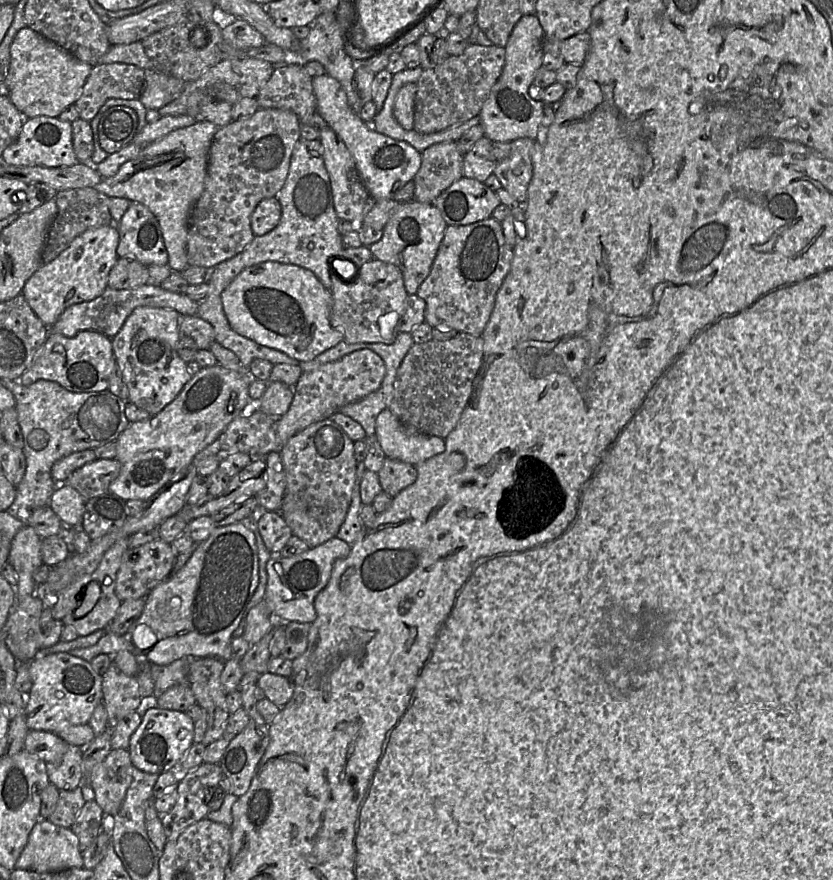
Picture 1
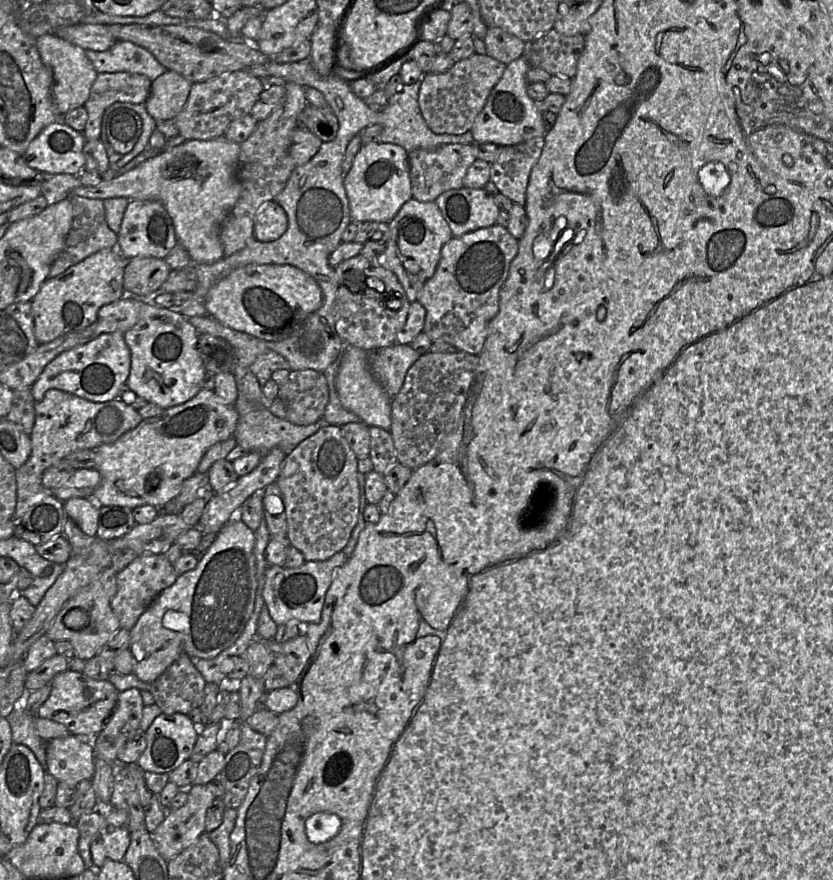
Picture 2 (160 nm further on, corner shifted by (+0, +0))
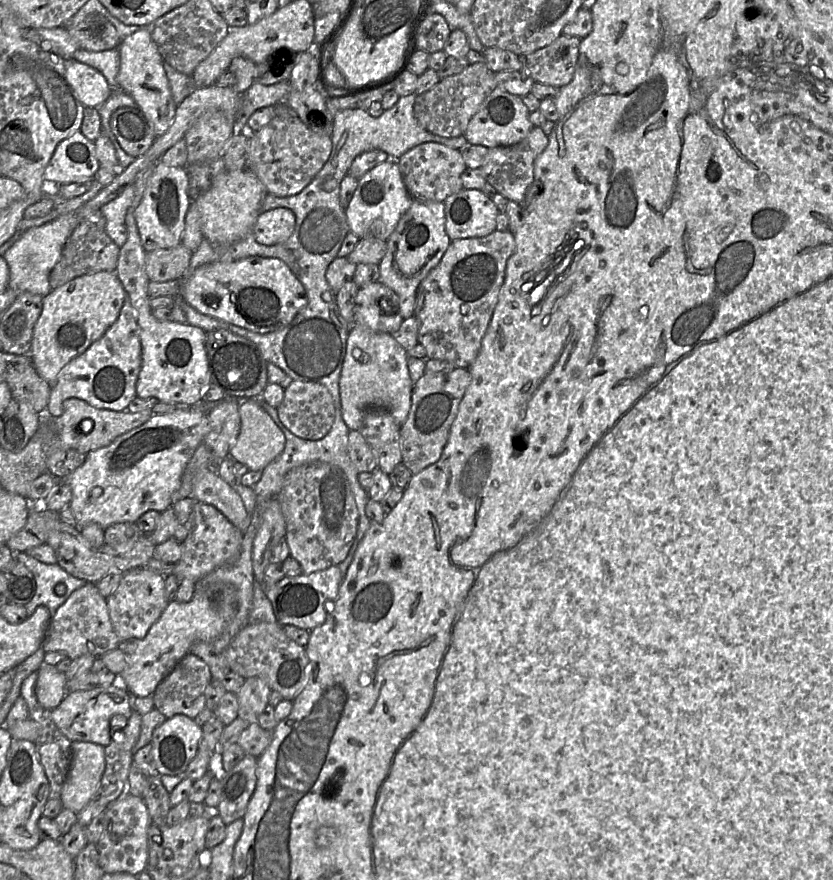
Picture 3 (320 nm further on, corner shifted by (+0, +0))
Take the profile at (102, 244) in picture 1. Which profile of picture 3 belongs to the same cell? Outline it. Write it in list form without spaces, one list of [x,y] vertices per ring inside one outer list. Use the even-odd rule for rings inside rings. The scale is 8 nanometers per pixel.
[[[97,272],[83,275],[52,289],[43,297],[41,314],[33,329],[30,356],[38,374],[50,385],[55,384],[60,370],[72,359],[84,353],[118,319],[126,300],[126,291],[116,272]]]

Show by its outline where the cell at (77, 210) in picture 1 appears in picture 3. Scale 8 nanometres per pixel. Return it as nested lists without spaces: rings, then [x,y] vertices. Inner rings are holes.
[[[101,210],[81,219],[63,247],[61,257],[50,273],[50,287],[55,289],[74,278],[97,272],[116,272],[120,248],[106,233],[106,220]]]

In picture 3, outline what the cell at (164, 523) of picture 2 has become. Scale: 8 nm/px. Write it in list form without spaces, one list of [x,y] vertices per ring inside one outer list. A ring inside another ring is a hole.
[[[56,521],[48,532],[47,544],[55,551],[57,563],[71,575],[87,582],[97,583],[112,570],[123,572],[139,568],[153,558],[156,545],[143,534],[135,543],[124,543],[117,546],[109,546],[106,543],[99,548],[91,546],[89,541],[82,535],[81,529],[62,522]]]

